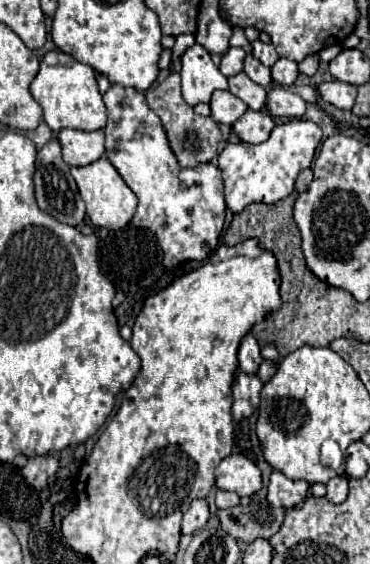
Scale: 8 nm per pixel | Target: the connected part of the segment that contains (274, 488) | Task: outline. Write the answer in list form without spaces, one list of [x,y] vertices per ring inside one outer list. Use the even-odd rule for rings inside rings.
[[[273,471],[267,487],[267,501],[275,507],[297,507],[307,497],[307,481],[291,481],[283,473]]]

